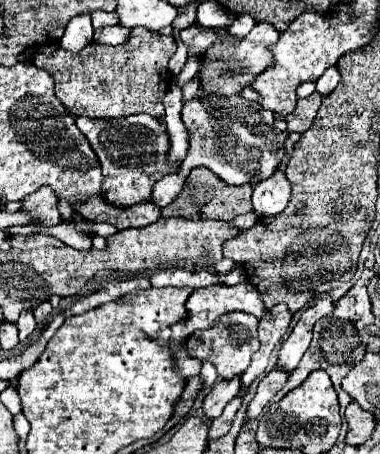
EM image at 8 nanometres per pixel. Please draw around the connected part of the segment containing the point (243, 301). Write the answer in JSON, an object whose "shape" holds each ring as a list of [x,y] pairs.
{"shape":[[[247,281],[247,283],[241,283],[241,285],[233,285],[233,287],[229,287],[229,285],[209,285],[209,287],[203,287],[203,289],[195,289],[193,291],[193,295],[189,297],[189,301],[187,301],[187,309],[189,309],[189,319],[185,319],[185,321],[181,321],[181,323],[175,323],[173,327],[171,327],[171,349],[173,349],[173,353],[175,353],[175,369],[177,369],[177,373],[183,377],[183,379],[191,379],[191,377],[195,377],[199,371],[197,371],[197,359],[193,359],[189,353],[187,353],[187,349],[185,349],[185,341],[195,333],[195,331],[199,331],[199,329],[209,329],[209,327],[213,327],[217,321],[219,321],[219,317],[221,315],[225,315],[225,313],[231,313],[231,311],[243,311],[243,313],[251,313],[251,315],[255,315],[257,319],[261,319],[265,313],[267,313],[267,309],[265,309],[265,305],[263,305],[263,301],[261,301],[261,293]]]}

